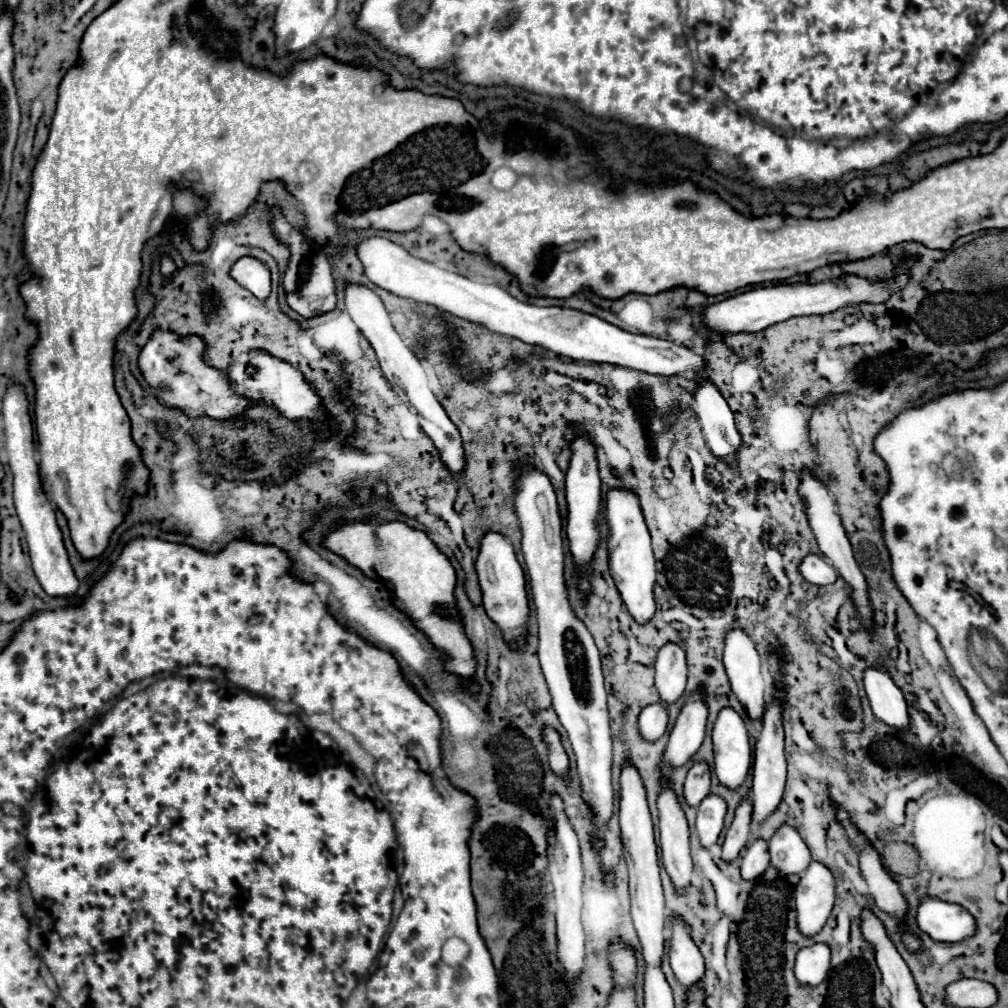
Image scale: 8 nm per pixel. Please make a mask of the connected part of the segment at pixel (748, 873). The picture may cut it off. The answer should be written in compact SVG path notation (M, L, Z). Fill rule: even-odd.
M762 838L760 840L754 840L744 856L742 856L742 878L746 880L754 880L758 876L764 874L764 870L768 868L770 864L770 858L768 858L768 842L764 842Z

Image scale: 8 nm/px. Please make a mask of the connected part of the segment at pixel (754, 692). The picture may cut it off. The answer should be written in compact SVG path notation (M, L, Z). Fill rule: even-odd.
M732 628L726 634L726 642L724 642L724 668L730 680L730 686L734 690L734 694L738 696L740 704L744 706L744 710L748 712L748 716L752 720L762 718L764 708L766 708L766 684L764 684L764 674L762 674L762 658L756 650L756 642L740 628Z

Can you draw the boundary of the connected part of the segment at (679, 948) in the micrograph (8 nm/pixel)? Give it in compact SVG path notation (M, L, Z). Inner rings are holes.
M670 914L666 928L668 928L668 940L670 940L670 952L668 952L670 966L676 978L684 986L692 986L700 982L704 976L704 958L690 936L688 924L680 922L678 914Z

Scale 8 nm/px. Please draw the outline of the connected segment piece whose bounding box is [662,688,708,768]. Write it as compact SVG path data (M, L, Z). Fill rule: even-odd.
M696 688L688 702L684 704L668 746L662 754L662 762L666 766L682 766L686 764L700 748L704 734L706 734L706 718L708 718L708 706L704 702L704 690Z

